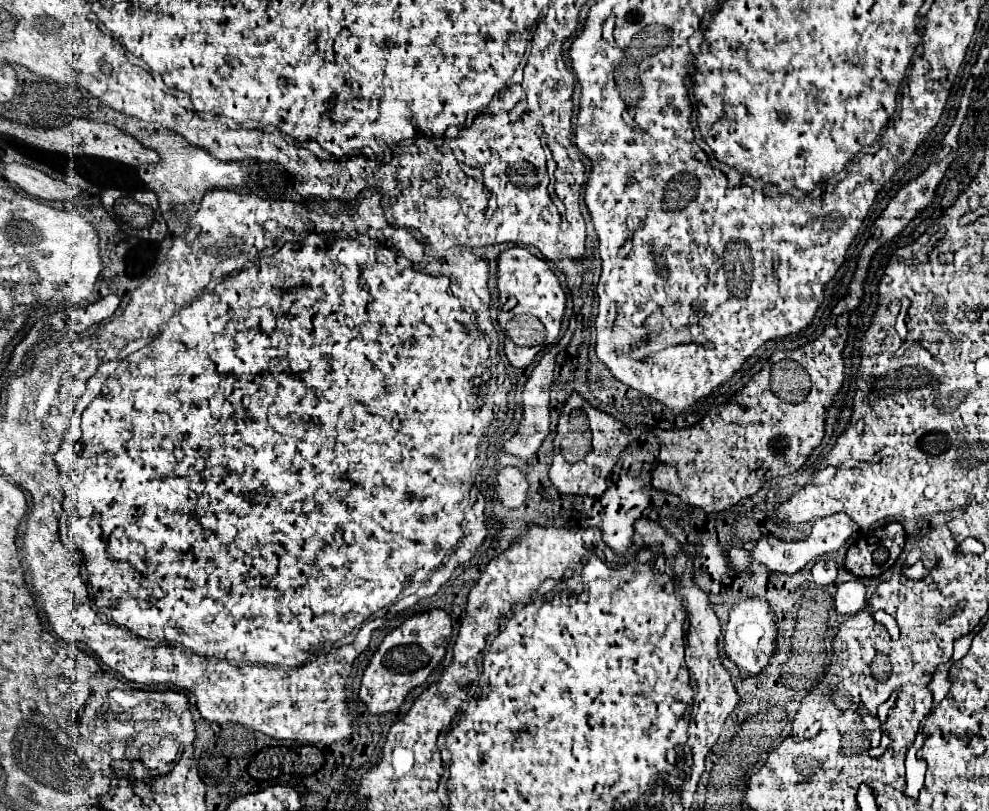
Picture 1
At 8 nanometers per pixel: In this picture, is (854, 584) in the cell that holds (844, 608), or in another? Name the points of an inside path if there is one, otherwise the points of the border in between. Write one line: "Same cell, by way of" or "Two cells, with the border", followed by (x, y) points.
Same cell, by way of (853, 597)

